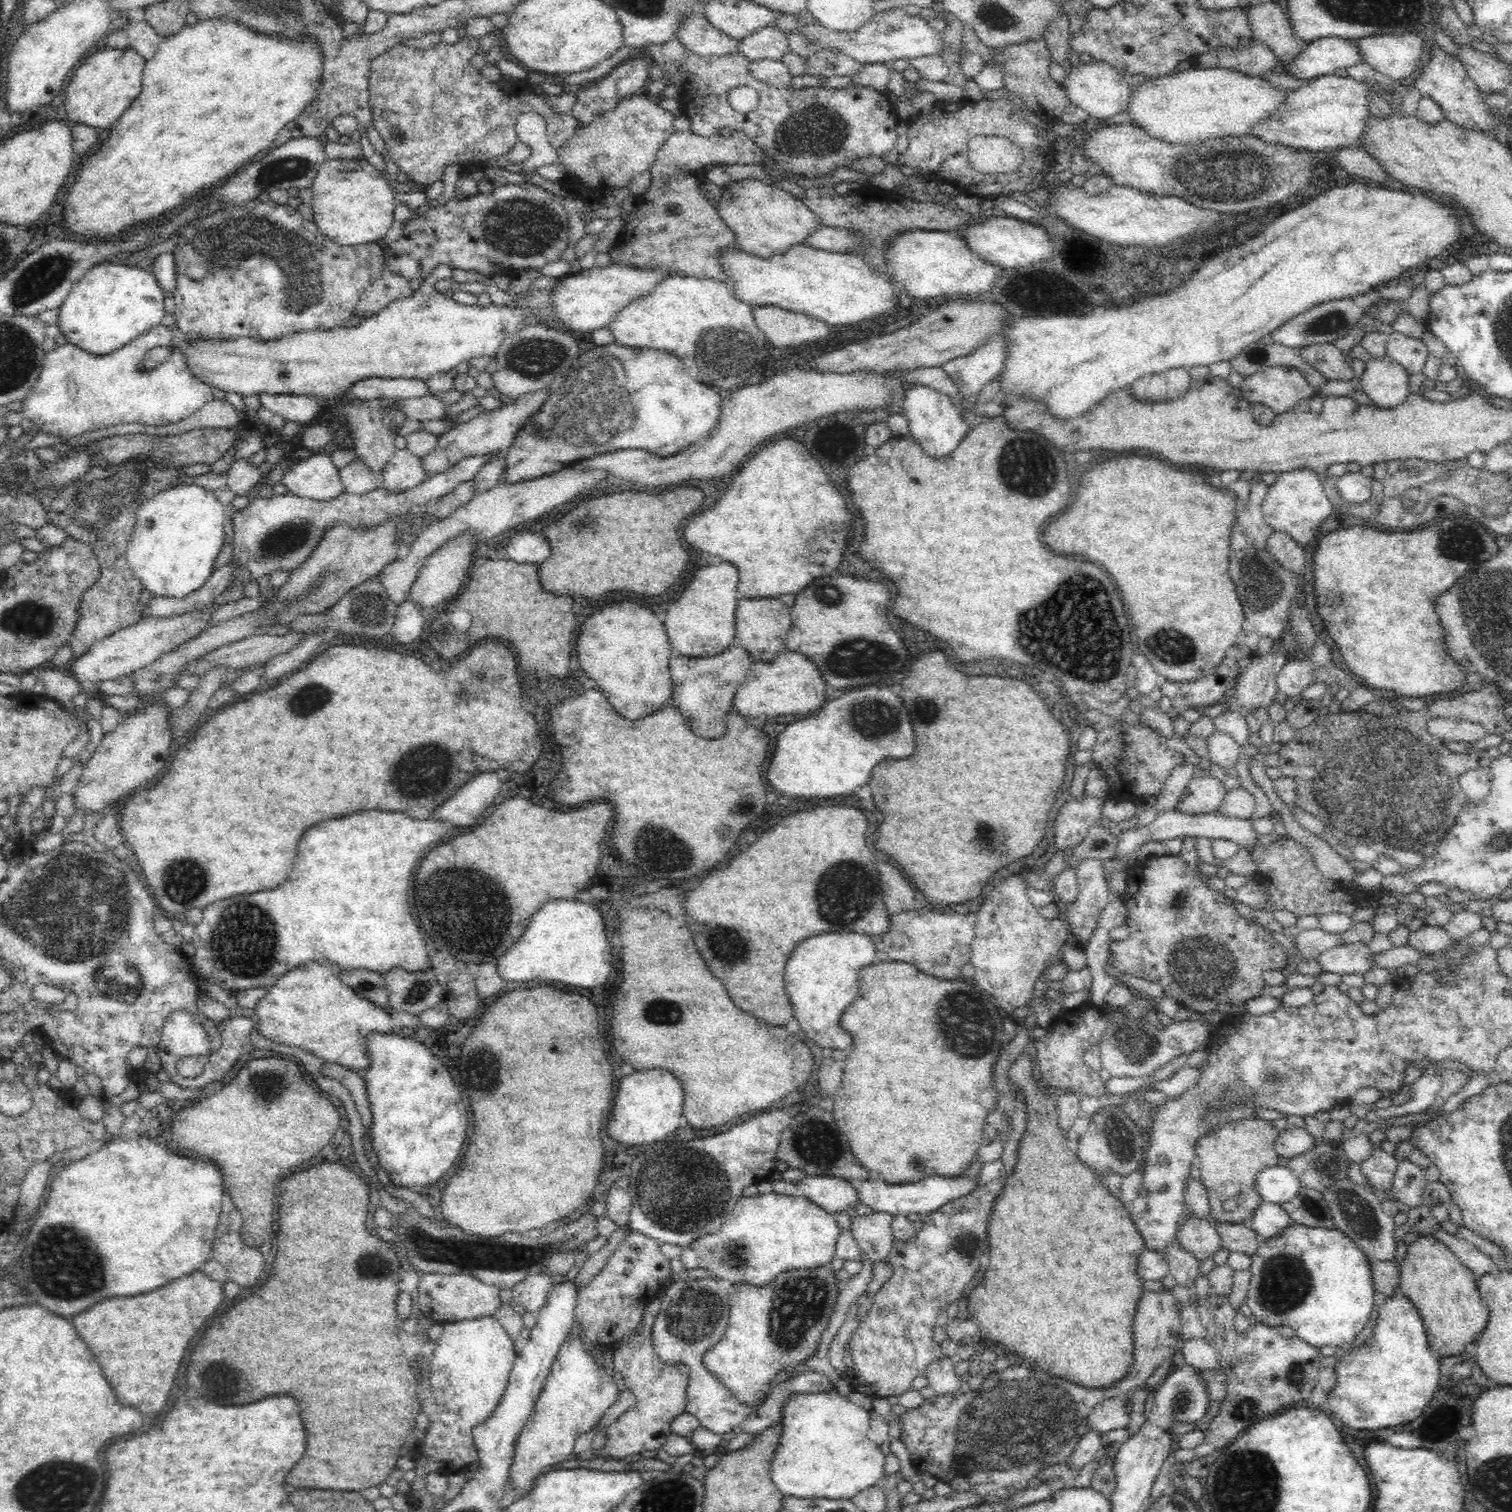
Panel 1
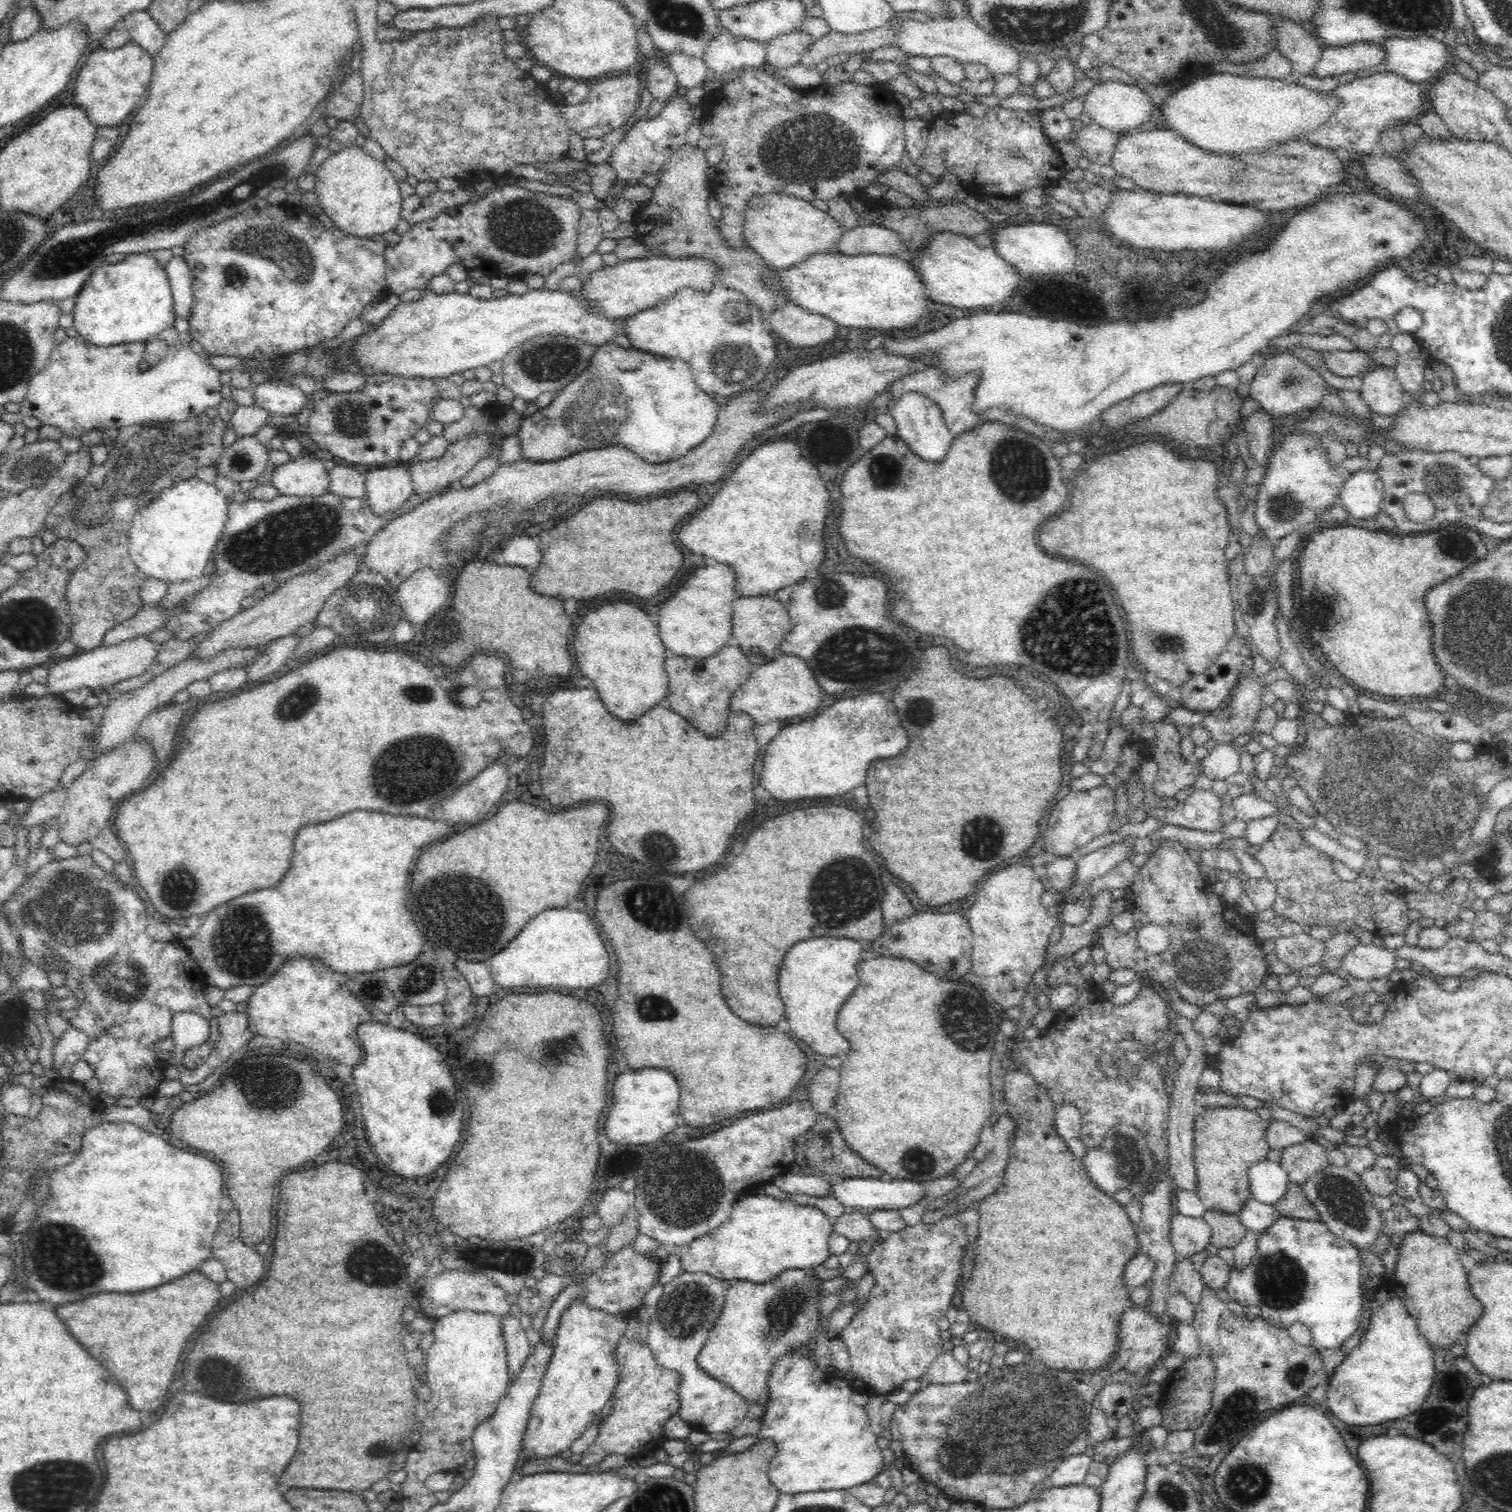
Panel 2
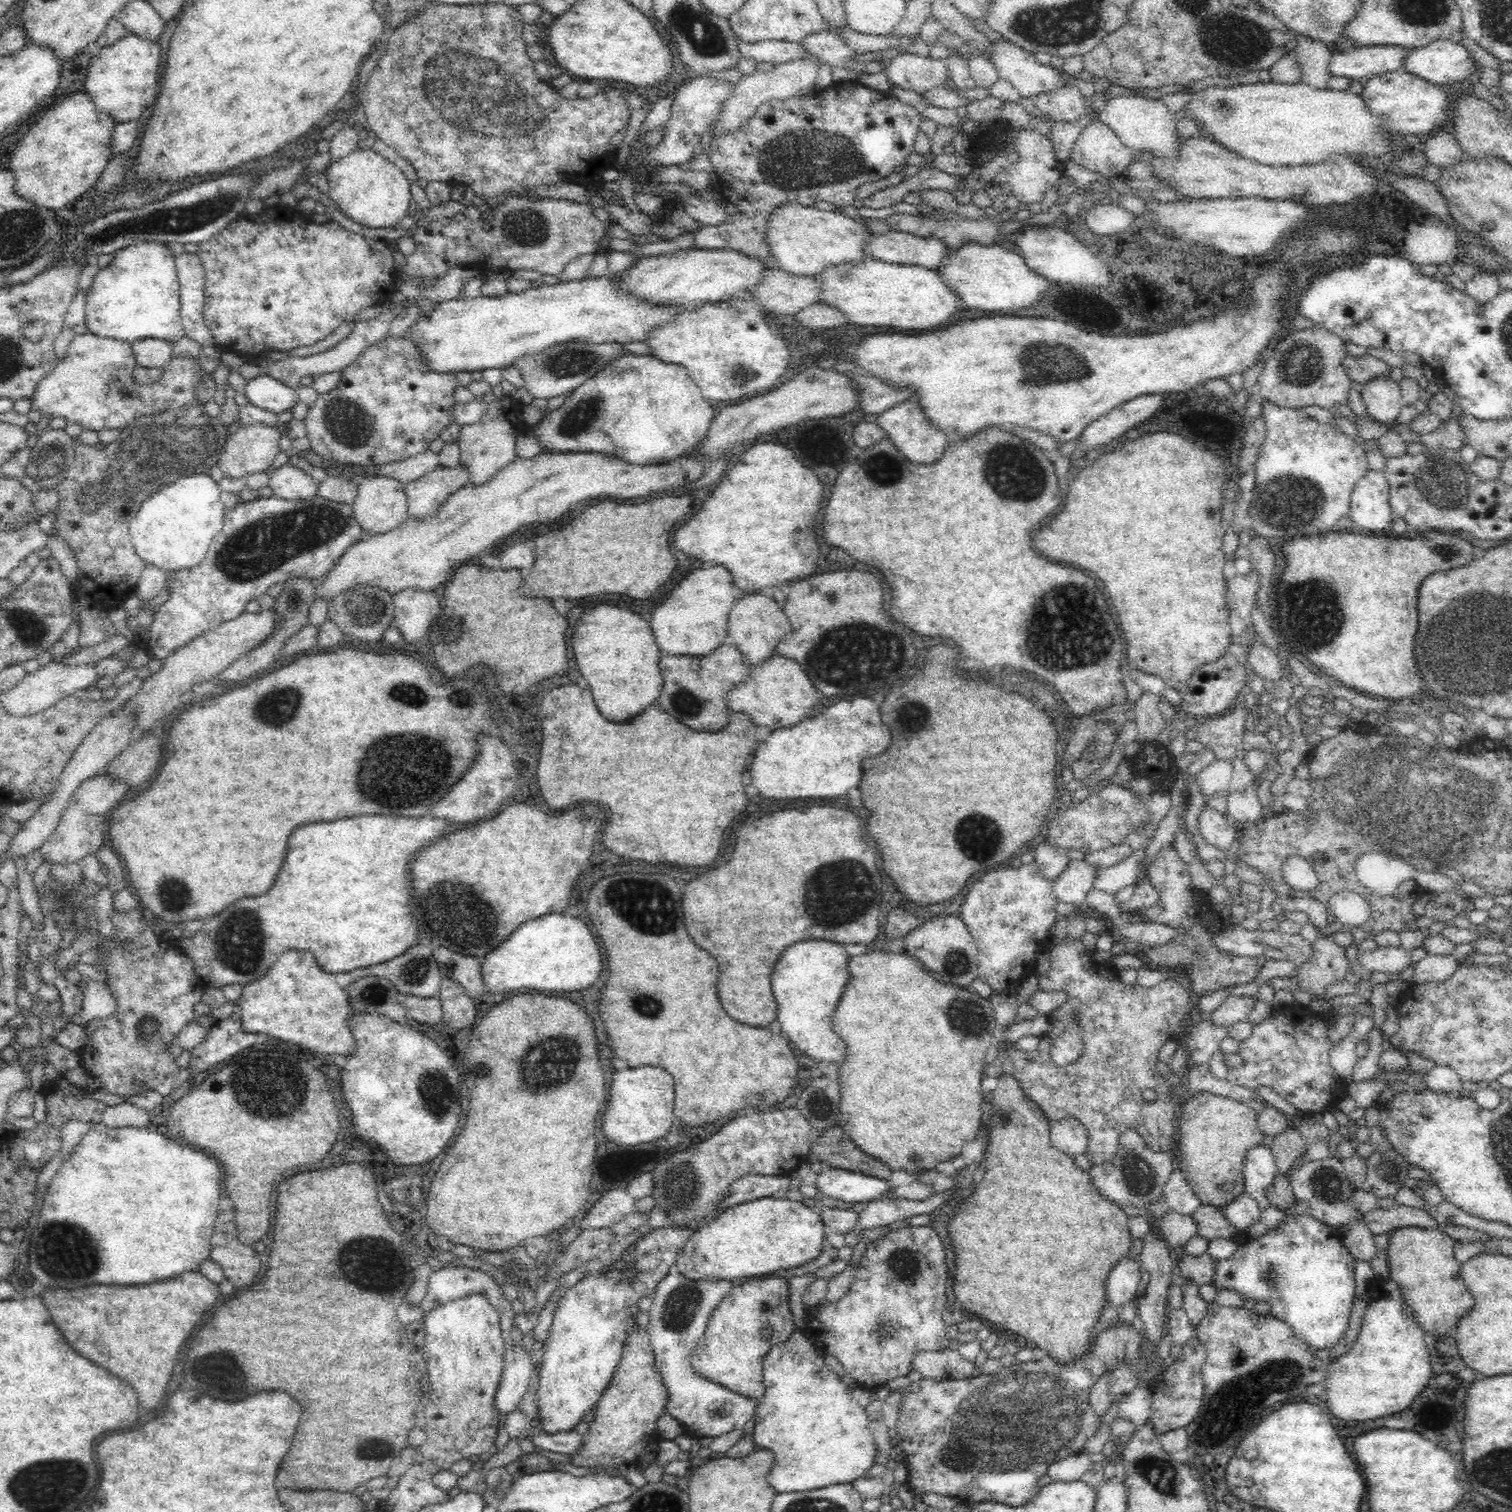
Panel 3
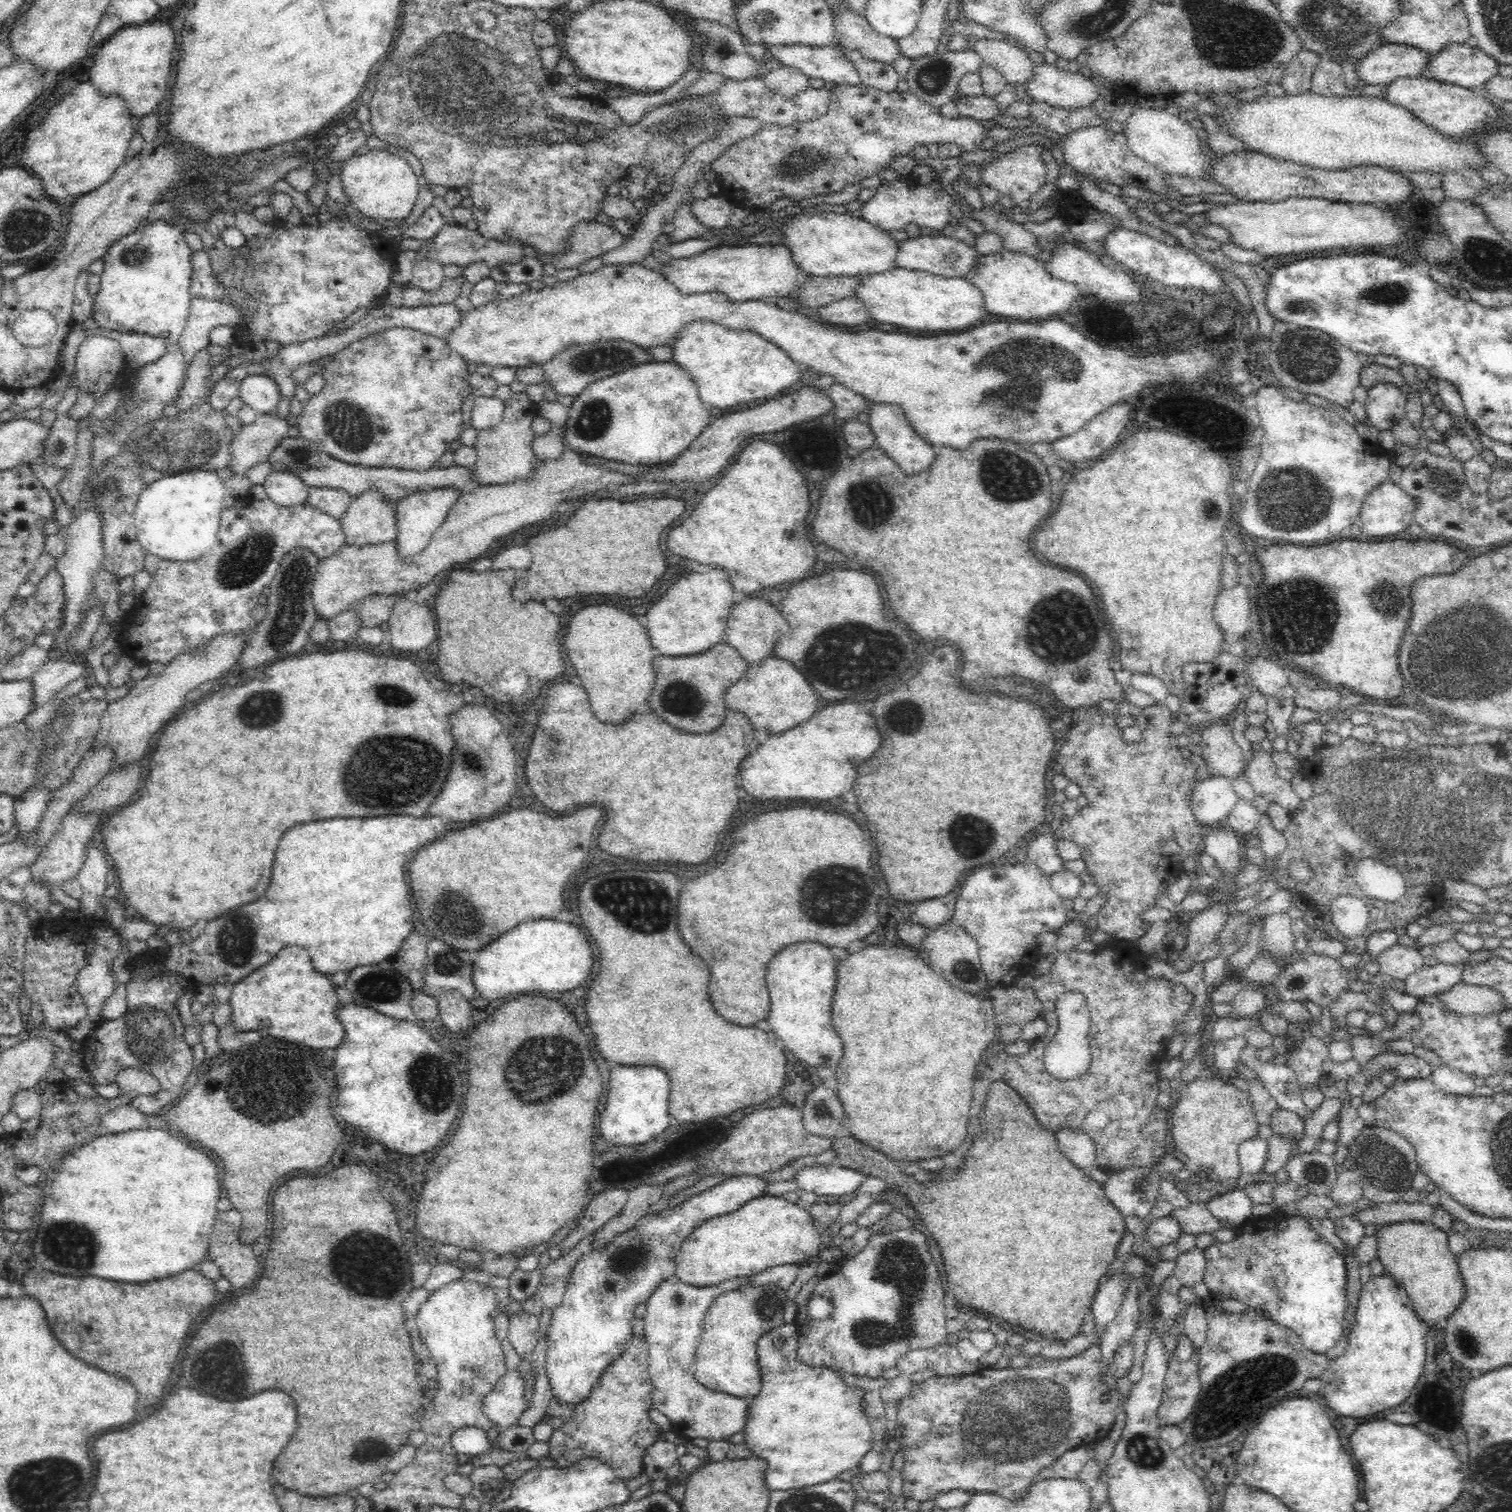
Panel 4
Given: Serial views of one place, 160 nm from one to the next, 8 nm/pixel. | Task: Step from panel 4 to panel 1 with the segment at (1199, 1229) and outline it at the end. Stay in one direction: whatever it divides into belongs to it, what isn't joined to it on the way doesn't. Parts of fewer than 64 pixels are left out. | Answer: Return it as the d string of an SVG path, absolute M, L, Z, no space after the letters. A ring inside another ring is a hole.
M1216 1220L1214 1228L1220 1235L1221 1248L1250 1255L1258 1248L1260 1237L1248 1222L1232 1223Z

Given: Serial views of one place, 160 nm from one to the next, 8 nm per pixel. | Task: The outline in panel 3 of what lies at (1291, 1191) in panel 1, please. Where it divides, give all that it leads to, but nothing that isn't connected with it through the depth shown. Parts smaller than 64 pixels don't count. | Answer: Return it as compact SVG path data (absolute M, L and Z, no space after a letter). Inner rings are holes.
M1256 1144L1246 1150L1243 1160L1243 1177L1248 1195L1258 1203L1263 1211L1270 1206L1265 1191L1271 1186L1276 1172L1275 1158L1270 1148Z

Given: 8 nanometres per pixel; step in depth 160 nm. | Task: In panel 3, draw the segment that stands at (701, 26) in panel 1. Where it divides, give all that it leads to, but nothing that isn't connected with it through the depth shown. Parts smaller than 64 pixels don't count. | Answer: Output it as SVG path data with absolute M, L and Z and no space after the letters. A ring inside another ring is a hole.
M739 40L738 48L741 58L752 58L754 62L770 62L773 65L787 63L796 59L805 59L812 55L801 43L788 41L747 43Z

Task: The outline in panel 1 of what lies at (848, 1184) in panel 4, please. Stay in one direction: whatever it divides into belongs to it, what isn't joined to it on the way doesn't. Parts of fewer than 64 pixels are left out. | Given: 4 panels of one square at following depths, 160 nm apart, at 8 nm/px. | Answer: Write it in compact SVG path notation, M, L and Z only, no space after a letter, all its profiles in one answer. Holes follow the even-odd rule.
M928 1176L919 1182L910 1182L903 1184L892 1184L884 1181L882 1178L878 1180L866 1180L854 1183L854 1189L858 1193L858 1201L865 1204L875 1211L890 1213L891 1215L907 1216L911 1212L918 1214L930 1214L938 1207L945 1205L947 1202L966 1196L968 1192L976 1189L978 1185L977 1179L971 1180L965 1176L960 1177L939 1177Z

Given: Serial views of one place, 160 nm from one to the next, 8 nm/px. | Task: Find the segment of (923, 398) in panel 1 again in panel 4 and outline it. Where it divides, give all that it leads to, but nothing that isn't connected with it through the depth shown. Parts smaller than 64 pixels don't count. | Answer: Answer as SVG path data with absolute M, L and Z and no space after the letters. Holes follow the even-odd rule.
M870 404L867 413L870 416L868 422L870 431L874 435L874 447L884 451L901 469L904 474L913 475L928 468L937 455L937 449L925 442L905 420L904 411L894 404Z

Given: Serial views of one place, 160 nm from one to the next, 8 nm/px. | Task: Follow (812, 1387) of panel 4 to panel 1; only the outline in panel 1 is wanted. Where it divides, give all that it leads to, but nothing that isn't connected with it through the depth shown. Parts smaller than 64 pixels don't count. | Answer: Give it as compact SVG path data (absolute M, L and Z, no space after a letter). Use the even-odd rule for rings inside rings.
M836 1390L798 1395L791 1393L782 1408L782 1436L771 1463L771 1479L783 1495L800 1498L852 1498L856 1492L877 1485L883 1478L885 1454L868 1439L869 1410L864 1410Z

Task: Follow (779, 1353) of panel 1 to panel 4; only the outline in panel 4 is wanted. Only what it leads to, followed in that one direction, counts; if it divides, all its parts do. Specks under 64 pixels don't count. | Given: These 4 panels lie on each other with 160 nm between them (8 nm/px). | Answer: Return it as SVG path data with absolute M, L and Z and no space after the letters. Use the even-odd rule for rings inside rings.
M740 1284L734 1290L722 1292L712 1301L703 1320L702 1334L695 1350L691 1369L695 1380L707 1390L722 1392L738 1398L752 1398L760 1393L762 1380L759 1364L757 1363L756 1340L768 1328L784 1324L784 1305L787 1302L785 1289L776 1284L754 1287Z

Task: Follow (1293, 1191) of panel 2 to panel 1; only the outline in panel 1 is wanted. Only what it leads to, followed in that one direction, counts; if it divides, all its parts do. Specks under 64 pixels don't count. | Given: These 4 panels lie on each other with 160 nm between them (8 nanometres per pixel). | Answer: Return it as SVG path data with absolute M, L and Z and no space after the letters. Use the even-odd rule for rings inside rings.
M1301 1186L1298 1195L1282 1203L1281 1207L1290 1215L1294 1223L1314 1228L1334 1229L1332 1215L1320 1191Z

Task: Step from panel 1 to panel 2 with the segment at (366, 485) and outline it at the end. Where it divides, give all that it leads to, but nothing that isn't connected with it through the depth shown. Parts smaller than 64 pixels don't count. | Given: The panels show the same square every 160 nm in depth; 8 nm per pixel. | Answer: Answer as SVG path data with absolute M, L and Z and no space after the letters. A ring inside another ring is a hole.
M337 463L328 472L330 480L328 492L350 498L364 497L364 469L343 463Z

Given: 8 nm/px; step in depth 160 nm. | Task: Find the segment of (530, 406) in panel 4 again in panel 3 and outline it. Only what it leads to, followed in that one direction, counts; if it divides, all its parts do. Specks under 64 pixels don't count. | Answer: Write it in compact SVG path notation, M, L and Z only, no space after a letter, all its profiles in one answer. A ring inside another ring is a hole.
M503 395L501 399L494 401L488 405L486 416L482 418L482 422L462 427L460 436L458 436L457 444L460 446L462 456L460 462L468 469L470 482L474 485L480 485L491 480L493 476L502 470L502 467L508 466L516 455L516 440L518 440L518 427L522 421L510 420L508 417L509 409L518 403L511 398L511 395Z

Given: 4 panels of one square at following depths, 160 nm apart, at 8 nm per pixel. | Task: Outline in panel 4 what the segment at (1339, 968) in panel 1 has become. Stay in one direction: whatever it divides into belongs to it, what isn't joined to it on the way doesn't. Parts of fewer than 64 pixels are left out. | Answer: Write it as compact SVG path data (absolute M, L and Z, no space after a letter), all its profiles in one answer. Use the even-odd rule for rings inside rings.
M1396 944L1382 952L1376 962L1380 965L1380 971L1393 981L1404 981L1426 966L1424 959L1418 948Z

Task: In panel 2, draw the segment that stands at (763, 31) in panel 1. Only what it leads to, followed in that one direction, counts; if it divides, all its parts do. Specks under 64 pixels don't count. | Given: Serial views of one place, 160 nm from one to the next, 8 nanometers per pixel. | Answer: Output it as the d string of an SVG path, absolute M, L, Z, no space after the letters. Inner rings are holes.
M803 30L792 31L769 40L766 42L767 63L780 69L798 65L800 56L814 41L815 38Z

